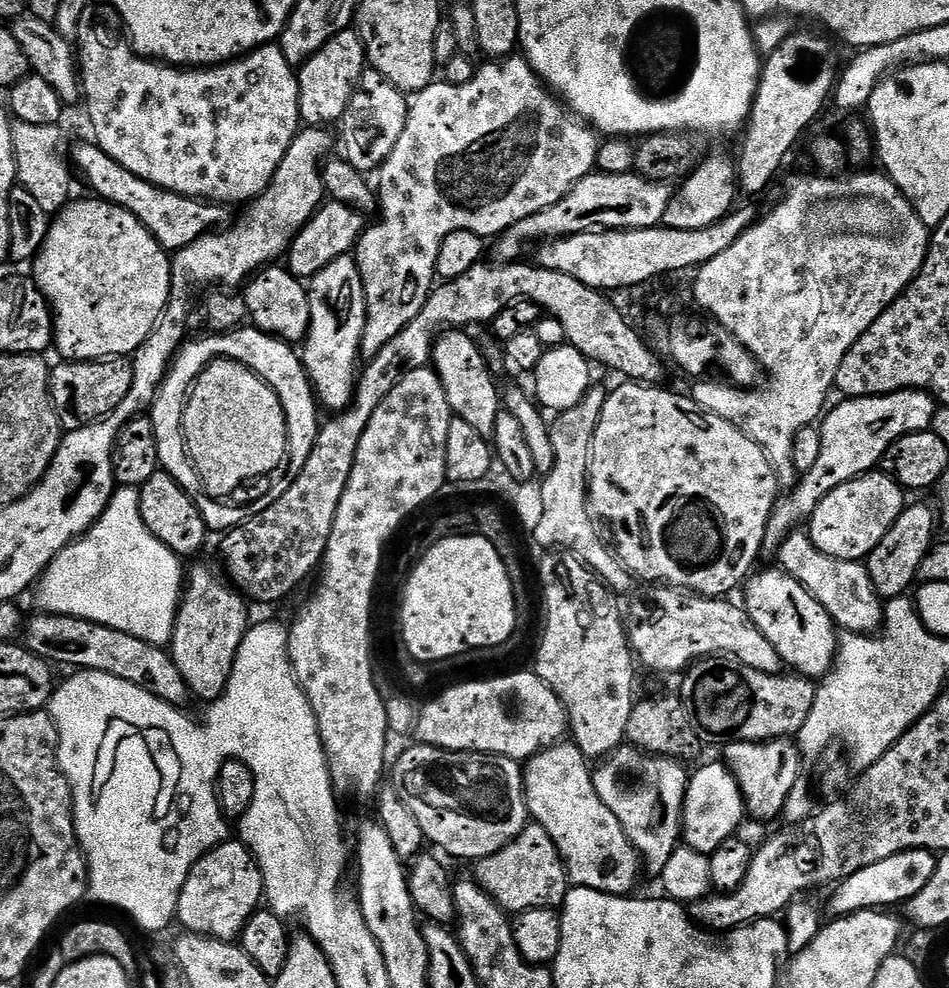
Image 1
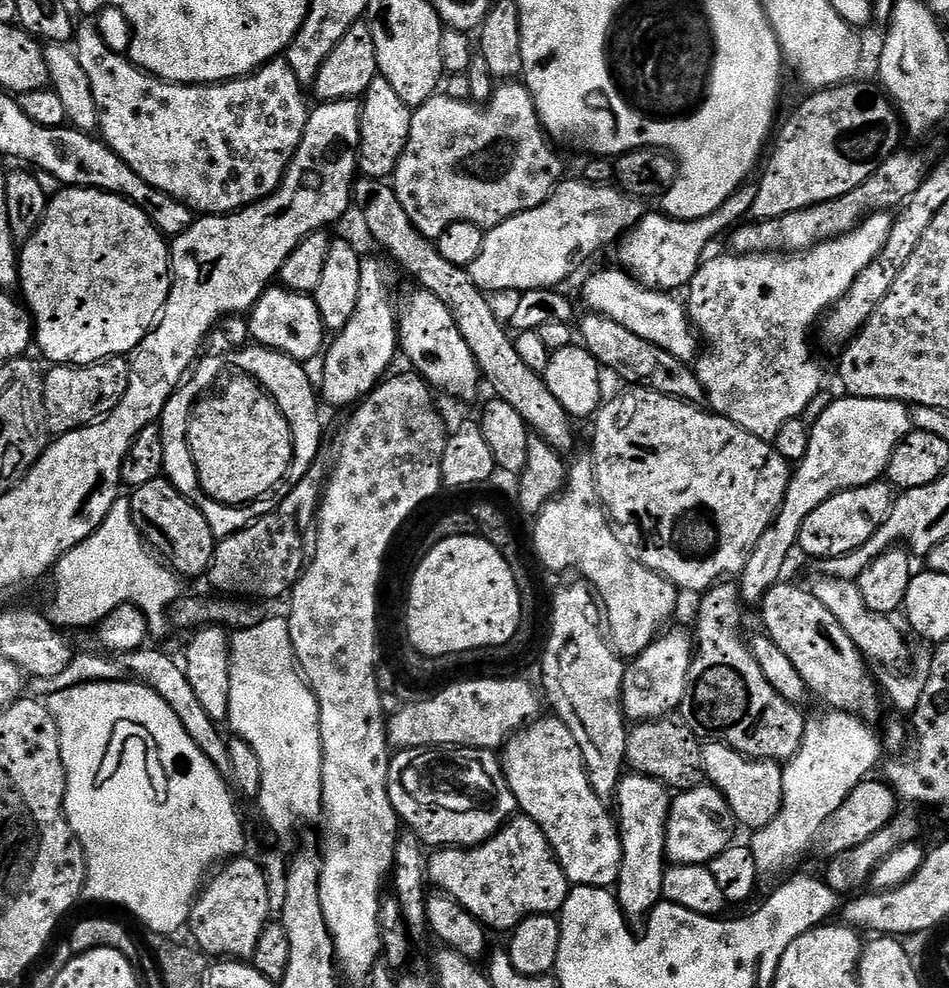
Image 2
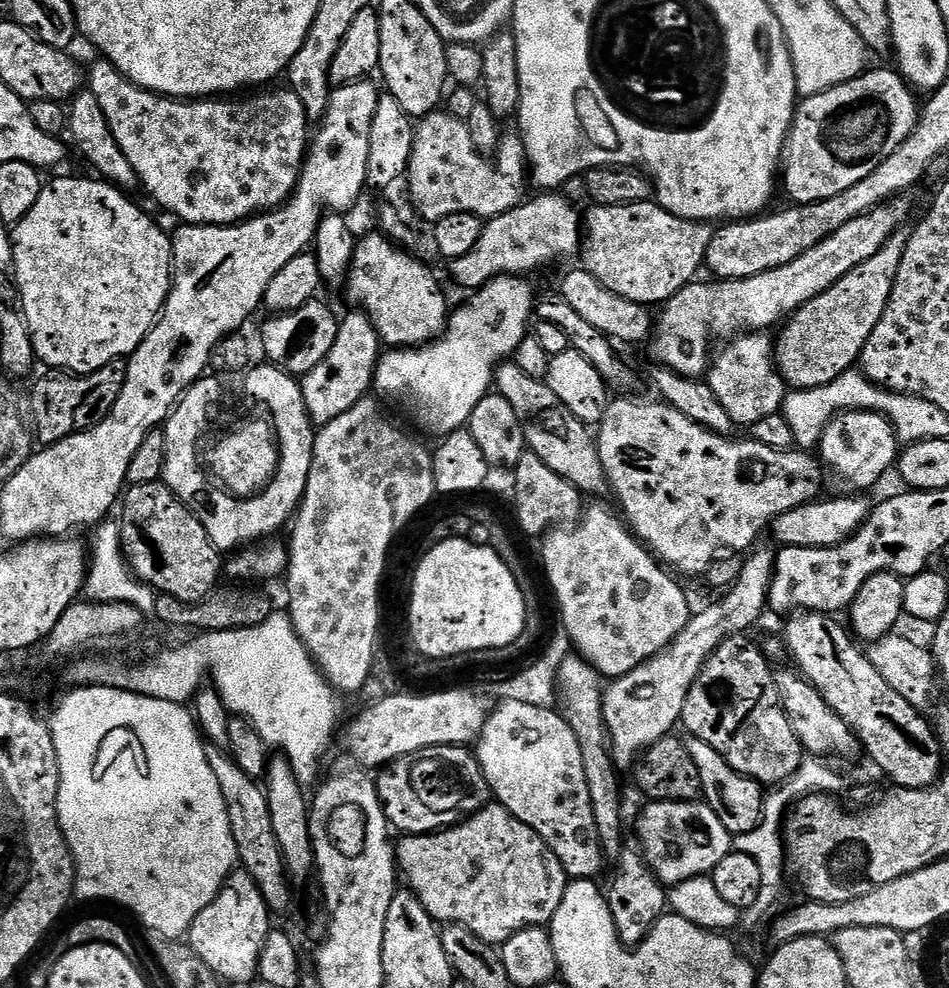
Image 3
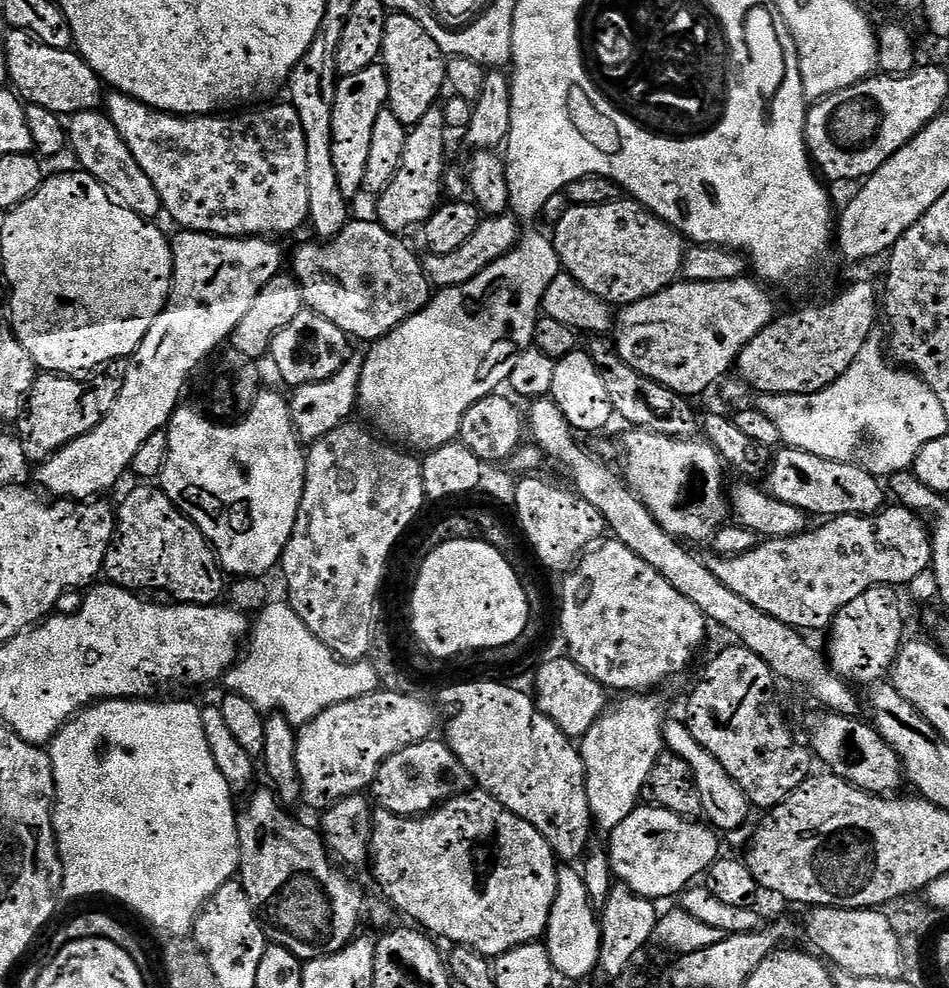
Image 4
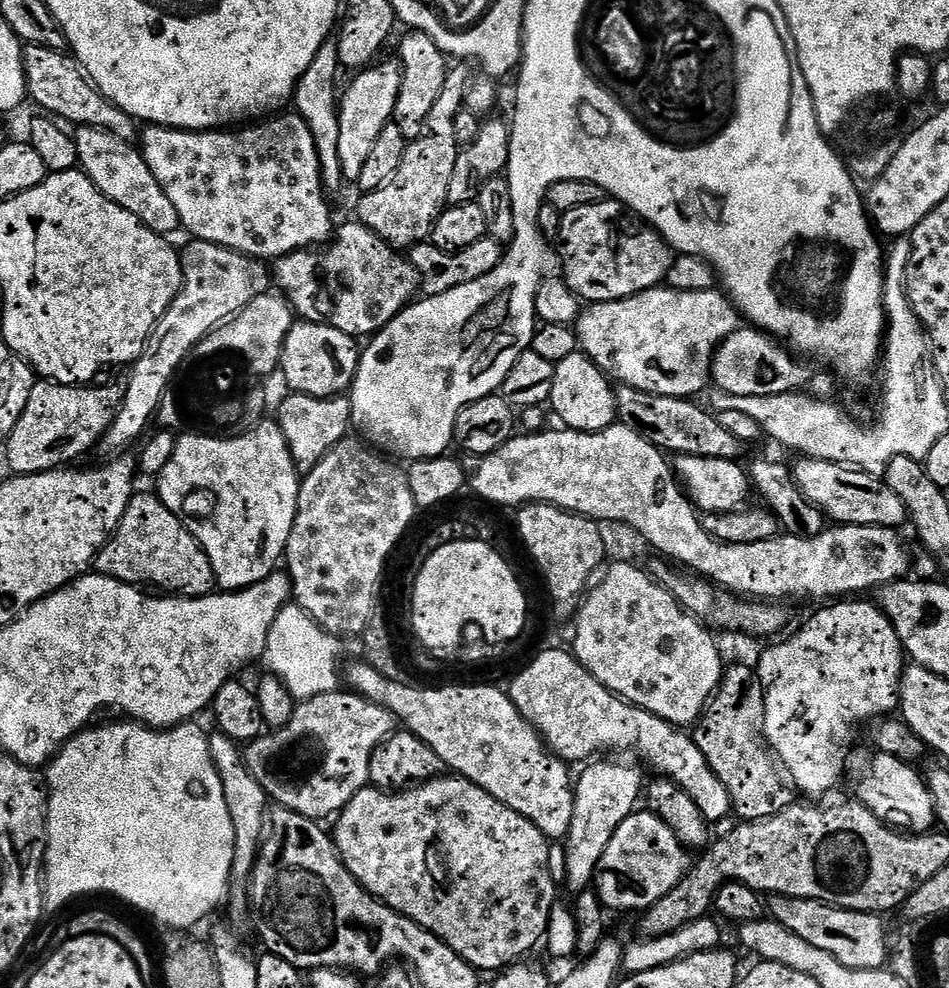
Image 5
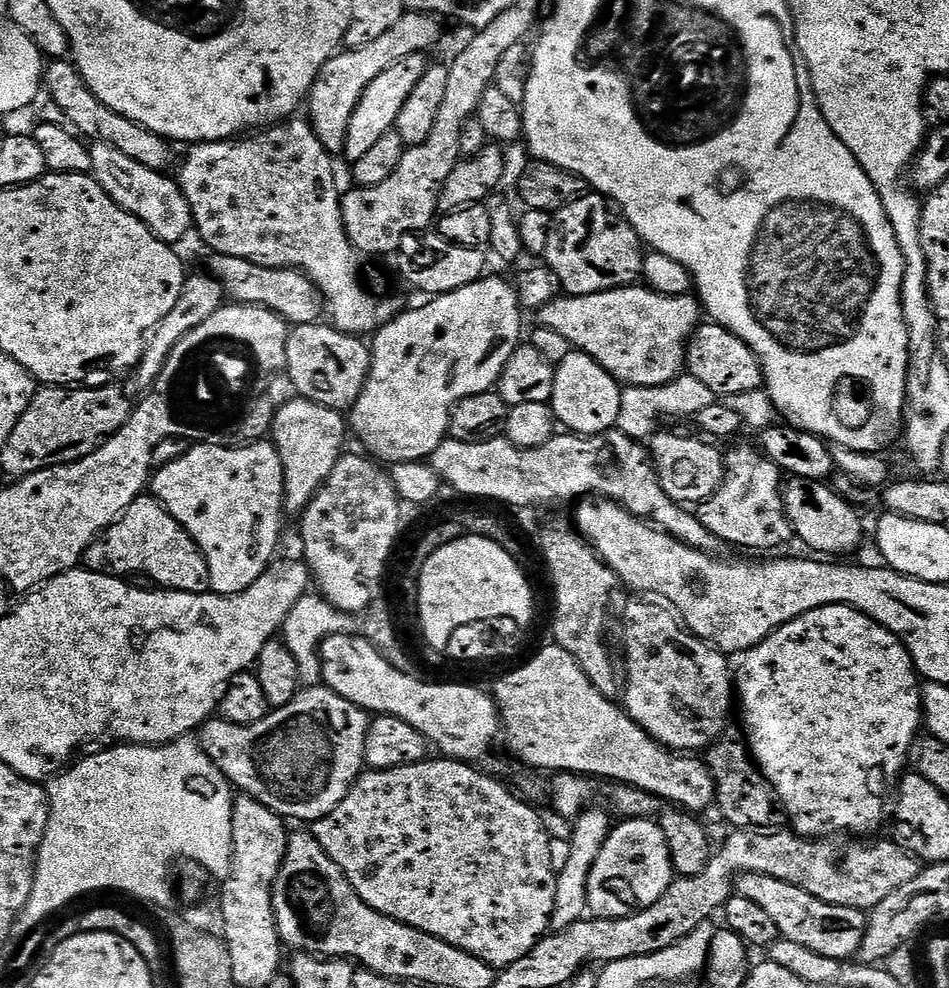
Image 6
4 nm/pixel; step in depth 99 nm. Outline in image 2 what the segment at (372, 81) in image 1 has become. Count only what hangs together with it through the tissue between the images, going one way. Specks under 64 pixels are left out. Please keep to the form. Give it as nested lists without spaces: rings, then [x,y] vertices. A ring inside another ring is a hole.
[[[376,75],[374,82],[364,91],[360,104],[360,150],[358,168],[361,173],[375,180],[388,180],[395,176],[396,167],[402,158],[402,150],[406,150],[406,142],[410,138],[410,122],[413,109],[402,102],[394,86],[386,82],[386,78]]]

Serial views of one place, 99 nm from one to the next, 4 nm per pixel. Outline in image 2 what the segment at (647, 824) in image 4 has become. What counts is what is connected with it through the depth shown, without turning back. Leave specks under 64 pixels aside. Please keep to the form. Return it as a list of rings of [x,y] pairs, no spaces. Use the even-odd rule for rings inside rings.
[[[701,786],[679,793],[668,809],[664,847],[667,859],[672,864],[711,865],[714,857],[733,843],[732,828],[734,829],[732,812],[728,809],[726,798],[716,788]]]

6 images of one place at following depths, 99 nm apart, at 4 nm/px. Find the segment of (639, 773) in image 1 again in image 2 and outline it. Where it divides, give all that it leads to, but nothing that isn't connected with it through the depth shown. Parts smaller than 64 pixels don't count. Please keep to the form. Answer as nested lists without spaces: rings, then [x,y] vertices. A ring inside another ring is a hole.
[[[625,774],[620,779],[614,801],[622,842],[620,877],[614,885],[616,903],[629,925],[643,925],[657,904],[664,900],[662,882],[666,871],[666,826],[670,807],[670,789],[649,776]]]

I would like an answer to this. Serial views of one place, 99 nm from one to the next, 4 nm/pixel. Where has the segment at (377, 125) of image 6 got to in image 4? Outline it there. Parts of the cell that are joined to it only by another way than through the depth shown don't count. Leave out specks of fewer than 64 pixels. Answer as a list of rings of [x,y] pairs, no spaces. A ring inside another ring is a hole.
[[[379,63],[371,64],[358,74],[340,76],[334,98],[334,168],[338,170],[342,194],[349,198],[361,195],[366,178],[366,162],[370,155],[370,138],[374,122],[388,103],[388,74]]]

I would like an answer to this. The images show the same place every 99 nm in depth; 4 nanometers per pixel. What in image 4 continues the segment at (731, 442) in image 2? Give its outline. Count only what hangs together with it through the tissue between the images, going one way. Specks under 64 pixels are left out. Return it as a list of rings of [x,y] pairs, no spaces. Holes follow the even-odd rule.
[[[628,430],[624,436],[624,468],[622,467],[622,475],[628,481],[629,488],[643,502],[646,510],[654,514],[658,526],[662,526],[662,530],[666,530],[681,542],[693,540],[696,544],[702,543],[703,540],[704,543],[711,541],[712,537],[725,527],[729,519],[727,516],[730,516],[730,500],[726,495],[726,488],[724,492],[726,465],[711,444],[699,444],[698,441],[696,438],[675,440],[653,432]],[[781,447],[771,457],[766,472],[767,480],[767,491],[775,500],[798,506],[812,518],[871,516],[886,504],[885,485],[867,467],[856,462],[834,462],[830,458],[818,458],[818,454],[806,454],[797,448]]]

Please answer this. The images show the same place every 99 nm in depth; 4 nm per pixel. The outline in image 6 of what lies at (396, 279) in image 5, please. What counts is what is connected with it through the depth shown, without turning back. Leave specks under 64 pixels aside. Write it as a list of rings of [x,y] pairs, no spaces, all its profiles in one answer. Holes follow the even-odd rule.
[[[233,256],[211,257],[207,271],[215,276],[225,293],[237,304],[260,304],[274,310],[289,325],[319,324],[326,312],[324,295],[306,273],[298,268],[267,268]]]

